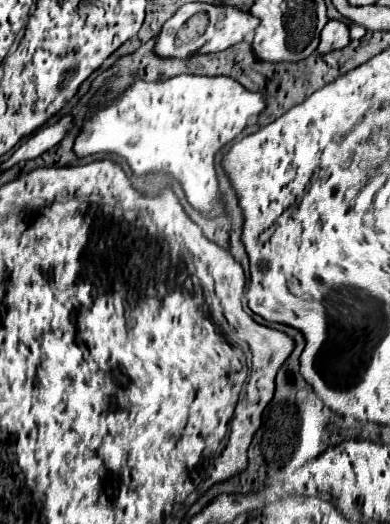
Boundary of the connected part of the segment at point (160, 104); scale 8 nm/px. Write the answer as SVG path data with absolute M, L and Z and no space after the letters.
M177 75L159 83L135 81L117 99L117 105L91 113L89 123L83 125L75 139L73 151L77 157L117 153L129 161L137 175L169 173L181 183L195 209L217 217L223 209L213 167L215 151L241 133L247 121L257 117L263 109L263 97L259 93L249 93L231 77Z

